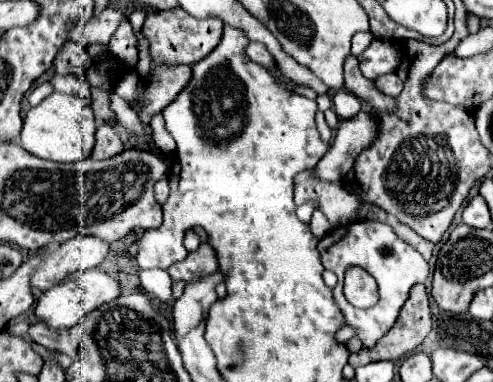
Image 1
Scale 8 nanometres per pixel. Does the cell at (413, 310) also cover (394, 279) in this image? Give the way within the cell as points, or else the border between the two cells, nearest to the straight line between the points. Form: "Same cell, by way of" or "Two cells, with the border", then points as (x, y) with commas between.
Two cells, with the border (363, 347), (373, 348), (394, 327), (401, 309), (408, 299), (409, 291), (416, 284), (424, 283)

